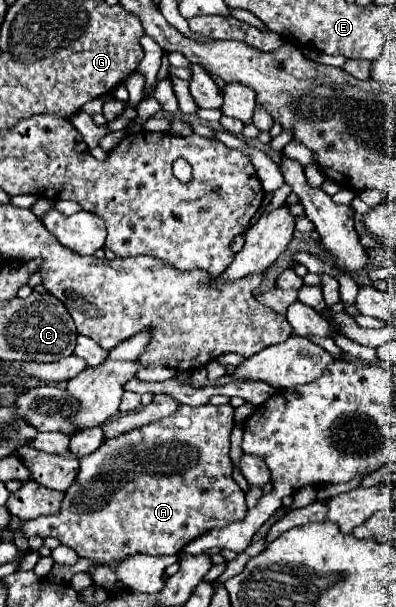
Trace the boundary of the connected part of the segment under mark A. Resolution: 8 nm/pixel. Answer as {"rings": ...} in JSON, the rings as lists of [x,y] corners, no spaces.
{"rings":[[[229,404],[181,406],[175,414],[163,420],[125,432],[113,440],[105,440],[97,452],[79,460],[79,474],[71,488],[65,490],[61,512],[27,520],[21,524],[19,532],[25,538],[53,536],[61,544],[73,548],[81,558],[115,568],[121,560],[135,554],[179,554],[197,536],[243,520],[247,512],[245,494],[231,478],[233,462],[229,456],[229,436],[233,430],[233,412],[235,410]]]}

